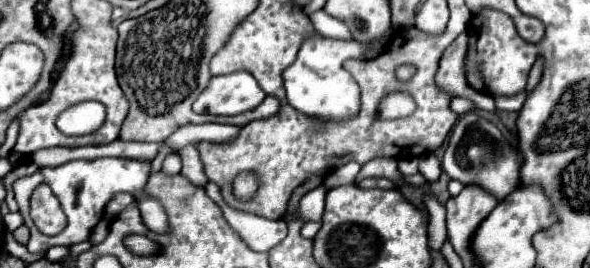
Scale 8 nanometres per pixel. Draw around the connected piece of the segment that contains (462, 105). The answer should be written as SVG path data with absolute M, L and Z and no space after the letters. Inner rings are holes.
M454 98L450 103L450 109L456 112L458 115L475 110L475 106L472 102L463 98Z

